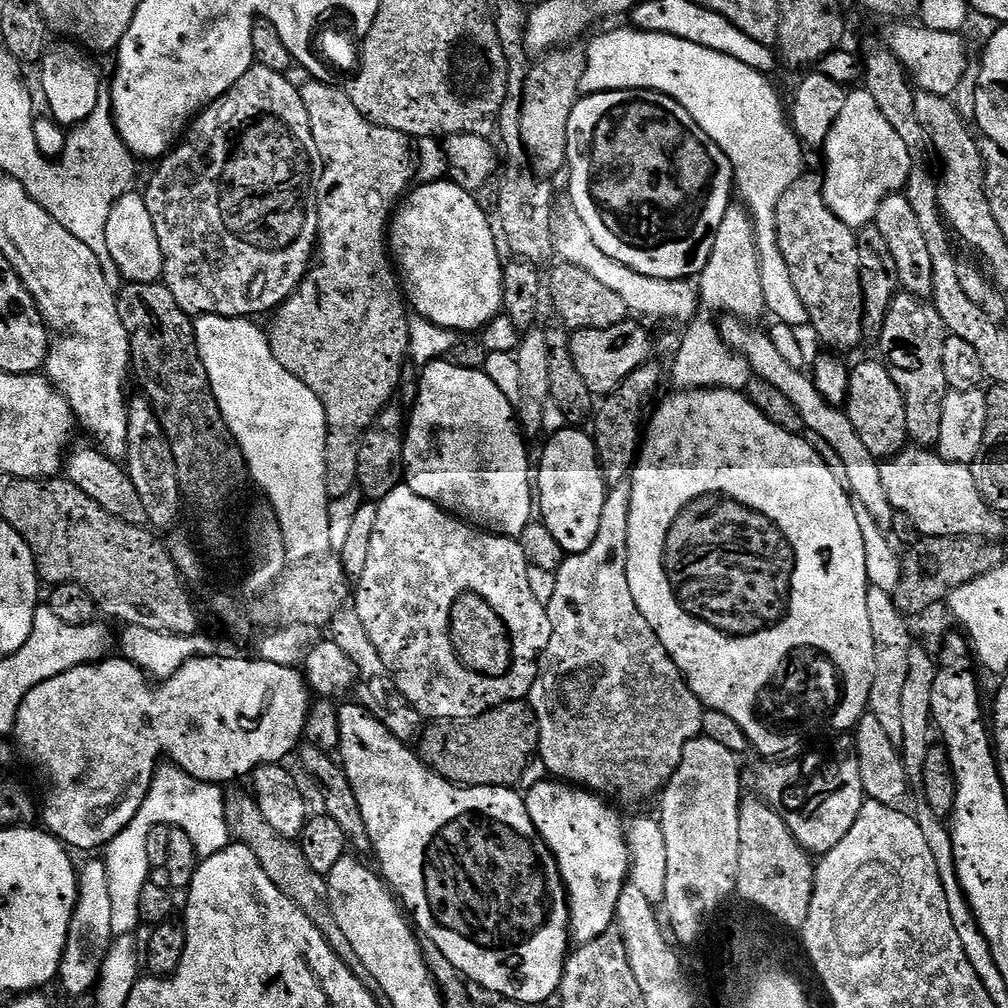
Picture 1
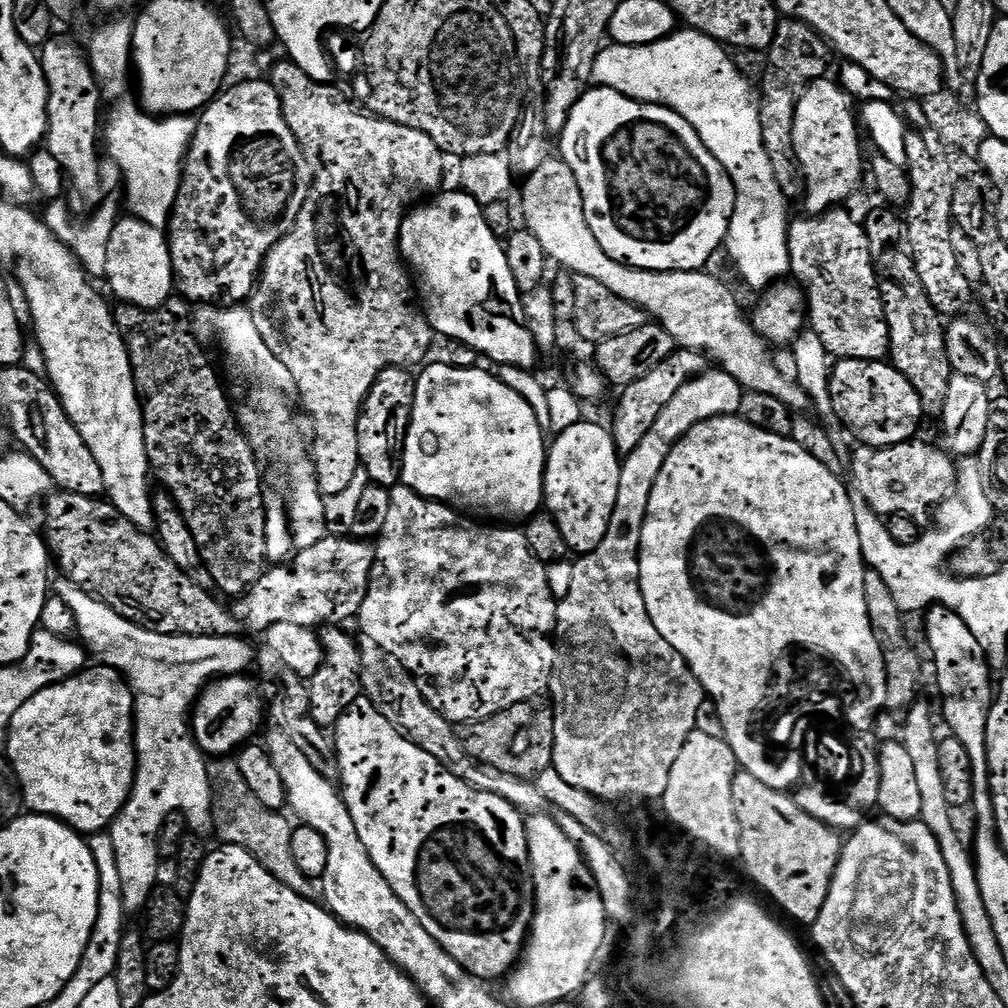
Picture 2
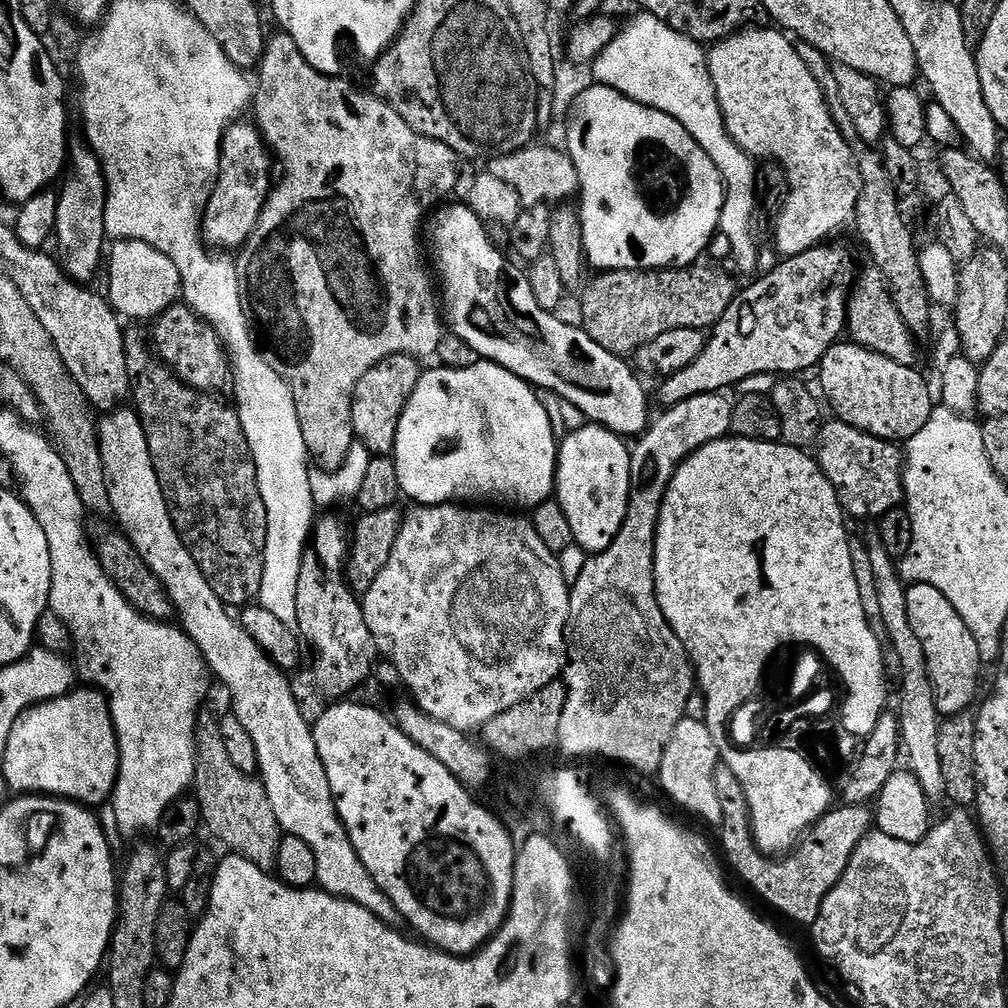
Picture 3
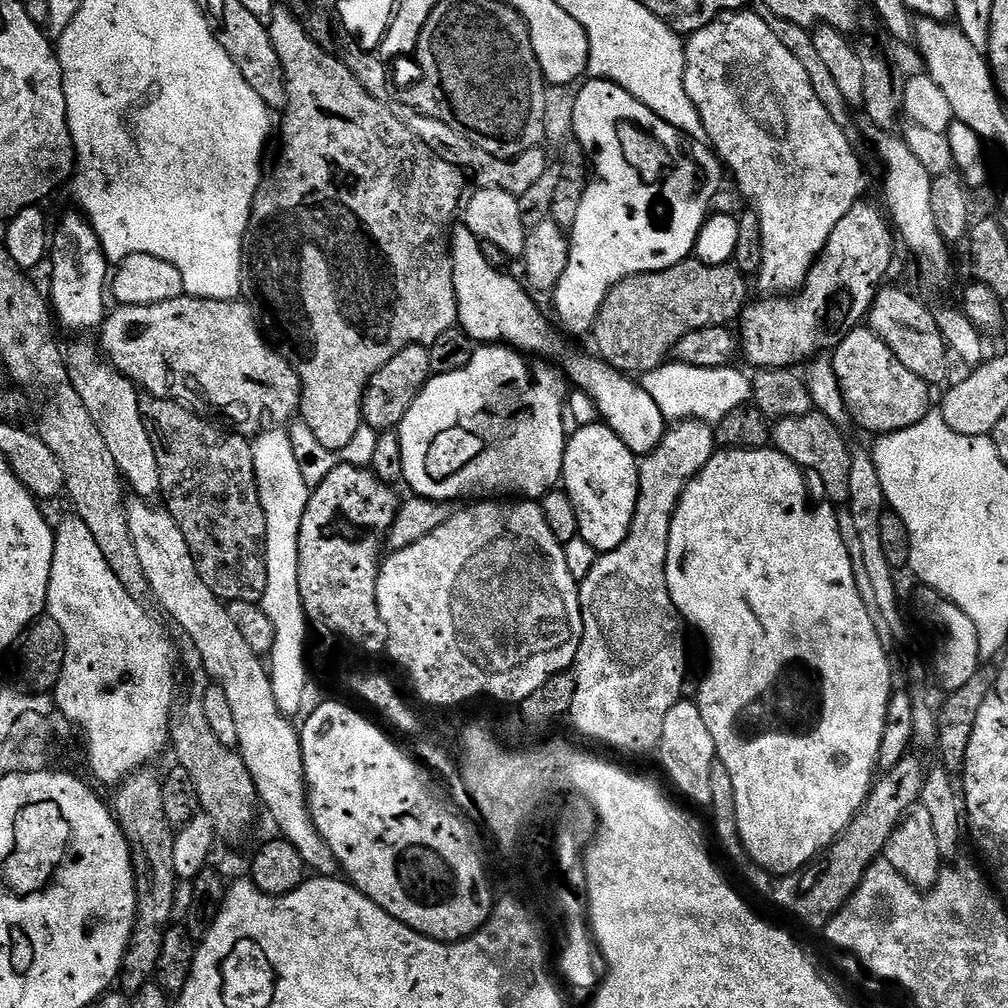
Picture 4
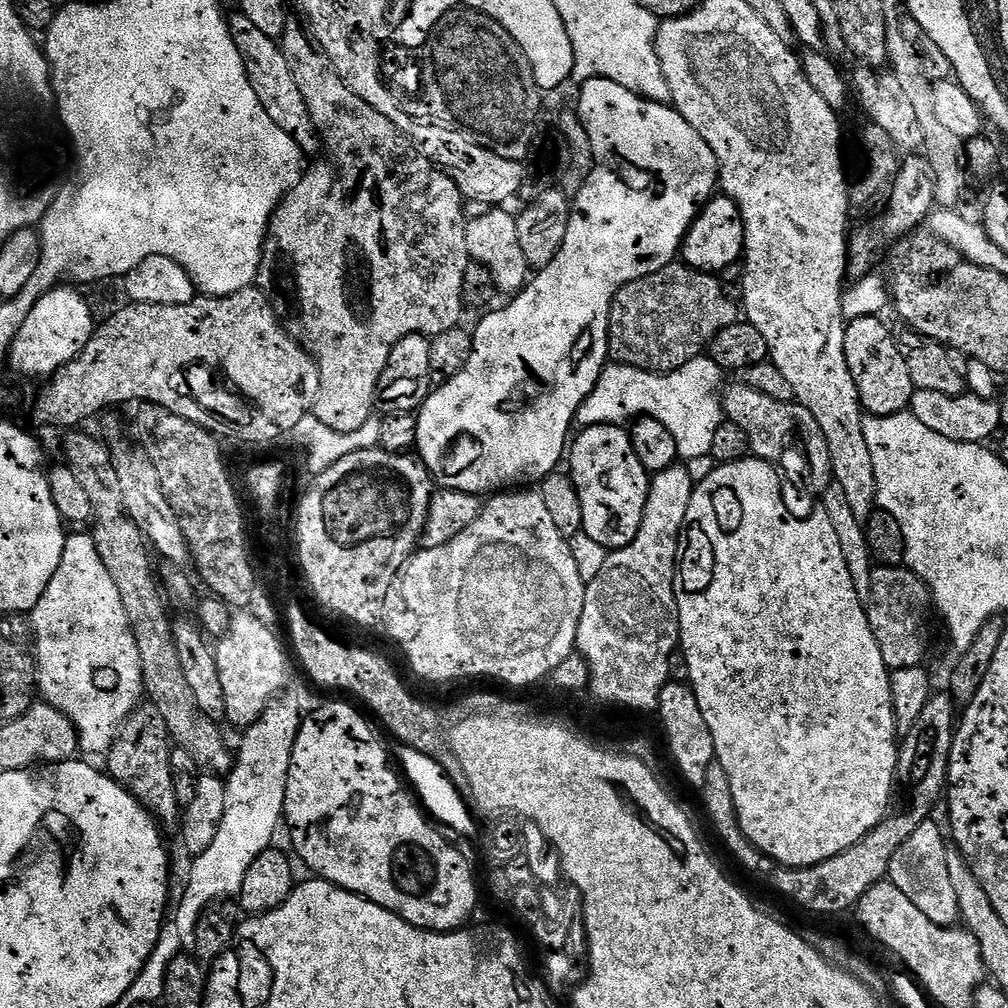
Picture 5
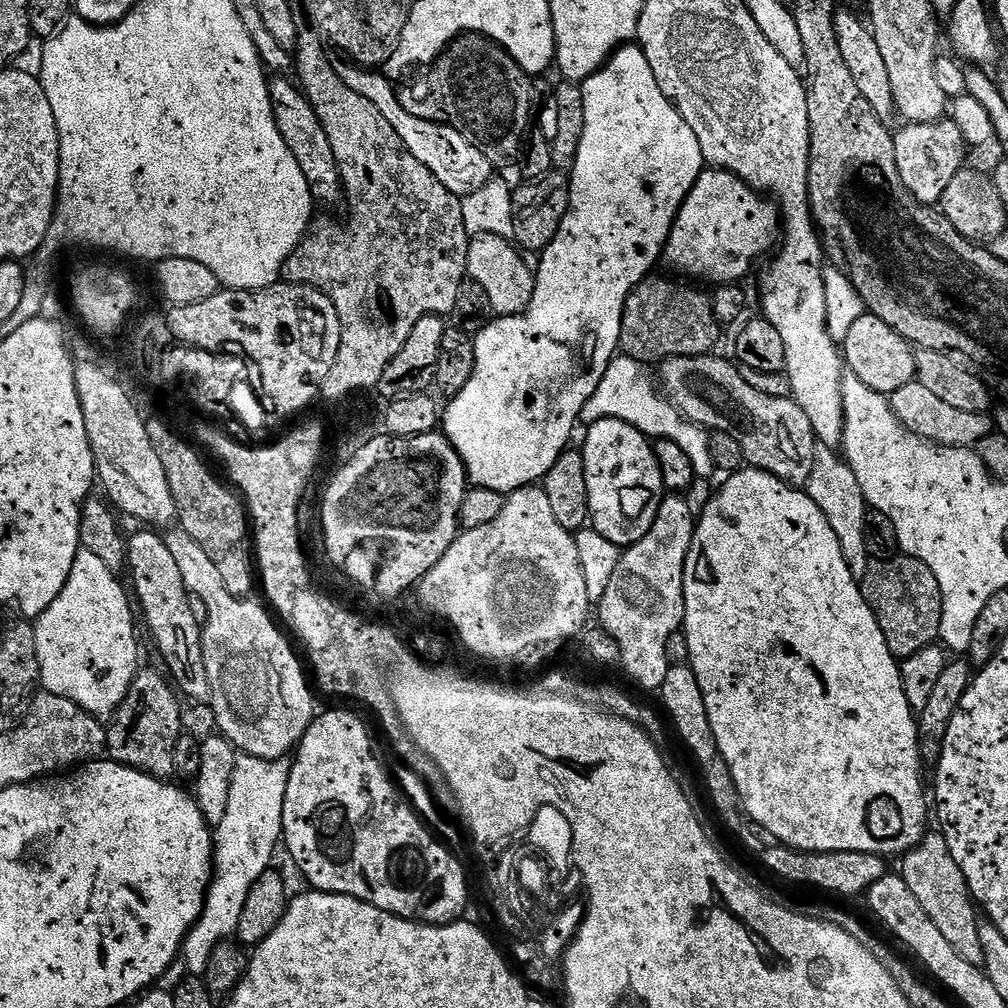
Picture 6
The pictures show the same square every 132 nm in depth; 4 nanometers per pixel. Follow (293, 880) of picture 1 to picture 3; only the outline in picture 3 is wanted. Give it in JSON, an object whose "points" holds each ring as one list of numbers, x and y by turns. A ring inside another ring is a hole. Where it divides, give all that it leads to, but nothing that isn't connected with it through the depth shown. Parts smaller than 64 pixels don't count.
{"points":[[216,726,196,729,194,799,200,804,203,827,208,827,228,847,229,853,254,862,263,872,271,873,275,869,282,833,270,807,270,798,266,798,266,790,255,775,243,773,230,762,222,734]]}

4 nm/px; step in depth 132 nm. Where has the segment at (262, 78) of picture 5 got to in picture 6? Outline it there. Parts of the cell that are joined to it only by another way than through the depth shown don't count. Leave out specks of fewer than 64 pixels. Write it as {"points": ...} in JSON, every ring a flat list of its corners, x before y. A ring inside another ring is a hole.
{"points":[[276,78,268,86,272,108,276,112,278,134,282,134,286,146,290,146,290,154,294,154,294,159,297,160,302,175,310,186,313,201,317,205,325,204,328,208,334,207,335,204,343,205,345,203,344,184,340,180,340,164,334,158,330,138,326,138,326,130,312,103,303,91,291,79,289,80]]}

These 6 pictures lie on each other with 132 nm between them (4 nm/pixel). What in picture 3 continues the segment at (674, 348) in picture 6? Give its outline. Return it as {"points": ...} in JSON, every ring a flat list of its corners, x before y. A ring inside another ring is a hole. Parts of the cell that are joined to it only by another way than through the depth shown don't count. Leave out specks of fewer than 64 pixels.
{"points":[[689,266,686,268,665,268,663,270,604,270,592,281,589,279,583,285,580,296,580,316,584,331,602,346,602,350,610,350,615,356,631,357,639,348,654,342,666,330,679,328,702,328,705,330,715,327,721,320,722,314,732,305,738,291,738,284,724,272,706,266]]}

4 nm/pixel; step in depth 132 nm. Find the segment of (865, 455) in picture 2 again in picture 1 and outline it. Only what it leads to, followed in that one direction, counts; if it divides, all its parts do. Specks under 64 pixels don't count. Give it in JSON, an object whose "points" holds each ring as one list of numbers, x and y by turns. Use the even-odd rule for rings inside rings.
{"points":[[915,446,905,447,880,465,882,486,893,508,910,514,921,536,974,536,996,538,1001,517,984,500,977,473,969,465,946,462,935,451]]}

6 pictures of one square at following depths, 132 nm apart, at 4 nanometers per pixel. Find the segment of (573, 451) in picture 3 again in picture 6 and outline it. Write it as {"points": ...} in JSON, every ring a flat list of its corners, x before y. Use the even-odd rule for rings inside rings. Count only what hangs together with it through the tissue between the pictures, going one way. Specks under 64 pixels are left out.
{"points":[[599,420,589,425,583,454,591,527,595,528,598,534,602,534,602,538,614,542,622,550,646,538,650,526,654,526,658,506,664,501,666,495,662,470,658,466,653,441,634,426,621,420]]}

